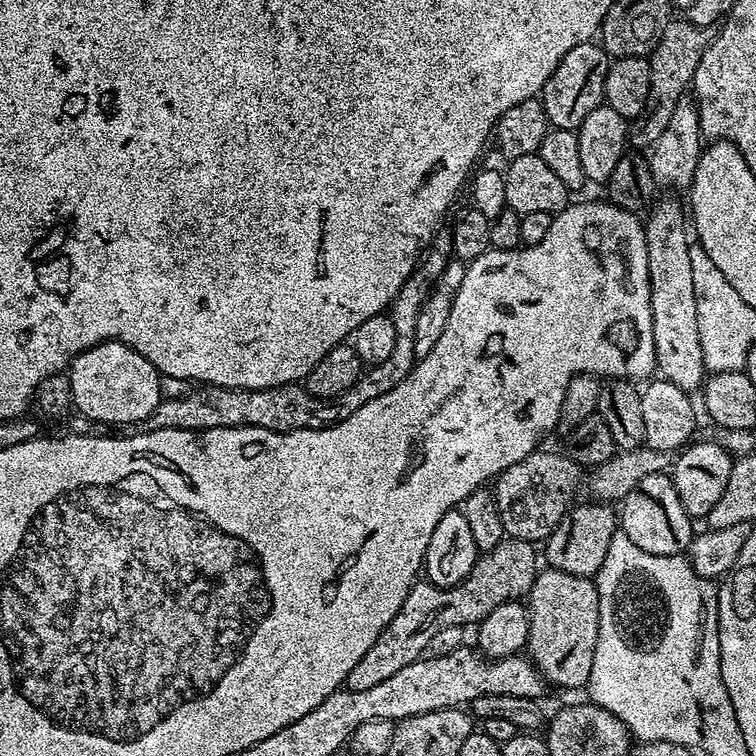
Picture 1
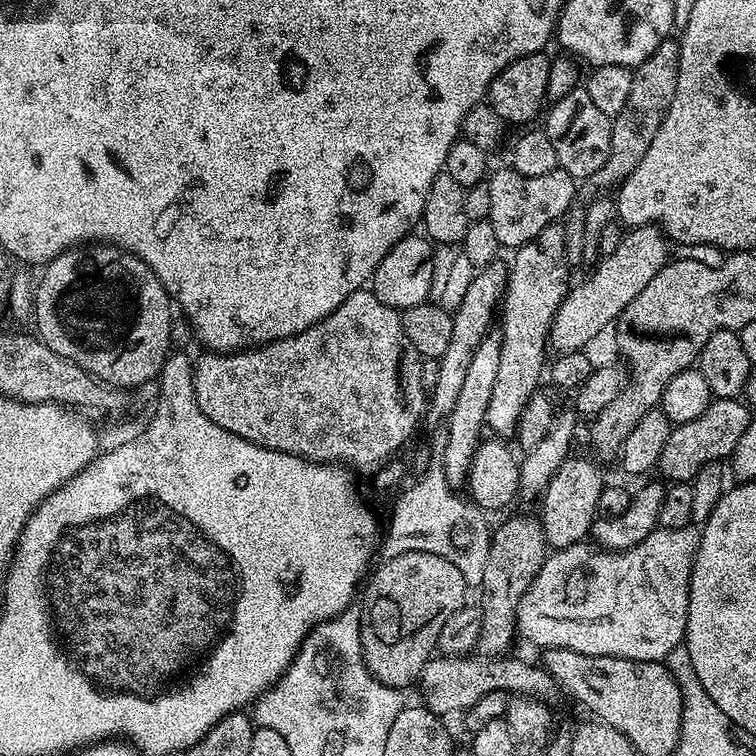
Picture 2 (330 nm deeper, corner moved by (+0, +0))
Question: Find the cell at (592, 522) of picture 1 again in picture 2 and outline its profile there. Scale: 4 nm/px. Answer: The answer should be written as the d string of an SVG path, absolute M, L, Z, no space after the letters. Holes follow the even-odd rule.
M713 399L712 405L698 418L694 418L694 422L673 427L670 438L666 438L658 472L669 476L669 481L672 482L690 482L696 477L698 470L705 468L707 464L727 461L742 439L742 434L746 434L746 426L754 418L753 413L748 411L749 405L743 399Z

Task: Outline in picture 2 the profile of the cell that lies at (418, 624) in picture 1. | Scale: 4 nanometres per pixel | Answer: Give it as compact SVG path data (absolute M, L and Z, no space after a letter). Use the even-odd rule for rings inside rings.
M407 552L397 556L389 556L383 561L380 569L371 573L362 592L364 608L360 612L360 641L362 654L368 672L380 684L391 688L407 690L415 685L426 662L432 659L437 651L438 634L442 634L442 626L446 626L446 618L459 608L465 607L464 595L470 592L470 585L462 578L462 570L454 566L454 562L446 562L438 554L425 552Z

